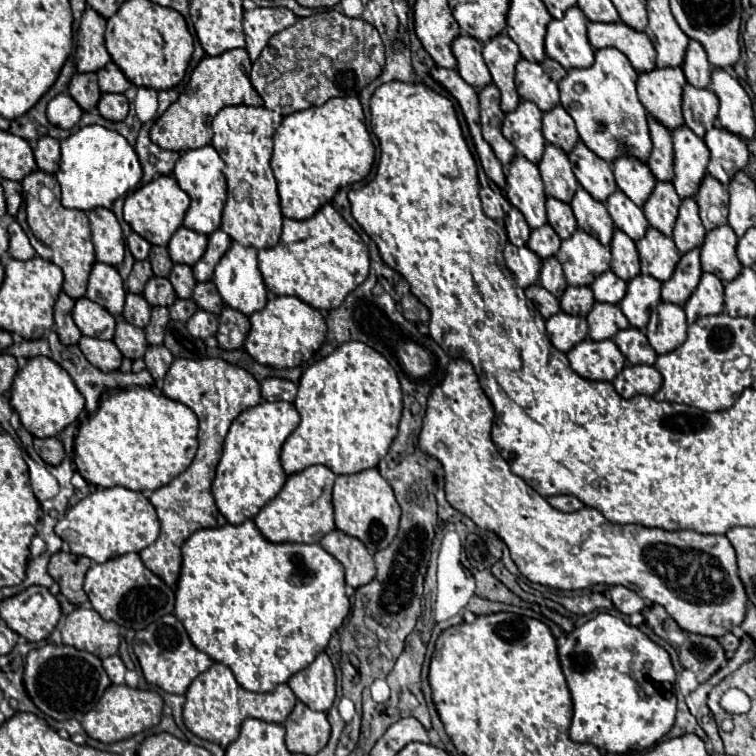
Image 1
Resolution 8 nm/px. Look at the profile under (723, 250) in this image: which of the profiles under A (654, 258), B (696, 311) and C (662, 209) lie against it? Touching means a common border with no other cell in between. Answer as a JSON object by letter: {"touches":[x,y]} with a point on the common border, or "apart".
{"A":"apart","B":{"touches":[714,274]},"C":"apart"}

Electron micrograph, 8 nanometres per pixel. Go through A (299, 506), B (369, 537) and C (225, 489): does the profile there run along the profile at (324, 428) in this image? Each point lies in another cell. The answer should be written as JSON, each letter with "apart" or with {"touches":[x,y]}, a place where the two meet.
{"A":{"touches":[315,464]},"B":{"touches":[357,471]},"C":{"touches":[287,437]}}

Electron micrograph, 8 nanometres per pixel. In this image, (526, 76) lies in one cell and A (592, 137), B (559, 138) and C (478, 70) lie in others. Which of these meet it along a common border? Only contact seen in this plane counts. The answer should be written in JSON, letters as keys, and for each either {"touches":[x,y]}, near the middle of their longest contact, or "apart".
{"A":{"touches":[558,88]},"B":{"touches":[552,108]},"C":"apart"}

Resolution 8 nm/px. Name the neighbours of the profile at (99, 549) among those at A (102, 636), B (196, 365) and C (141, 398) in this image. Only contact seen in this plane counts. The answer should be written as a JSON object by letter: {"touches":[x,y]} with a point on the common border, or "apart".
{"A":"apart","B":{"touches":[158,521]},"C":{"touches":[122,486]}}

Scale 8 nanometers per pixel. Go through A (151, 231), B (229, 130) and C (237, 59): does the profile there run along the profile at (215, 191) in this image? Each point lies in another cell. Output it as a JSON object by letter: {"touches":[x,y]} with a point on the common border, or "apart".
{"A":{"touches":[186,193]},"B":{"touches":[225,180]},"C":{"touches":[195,148]}}

